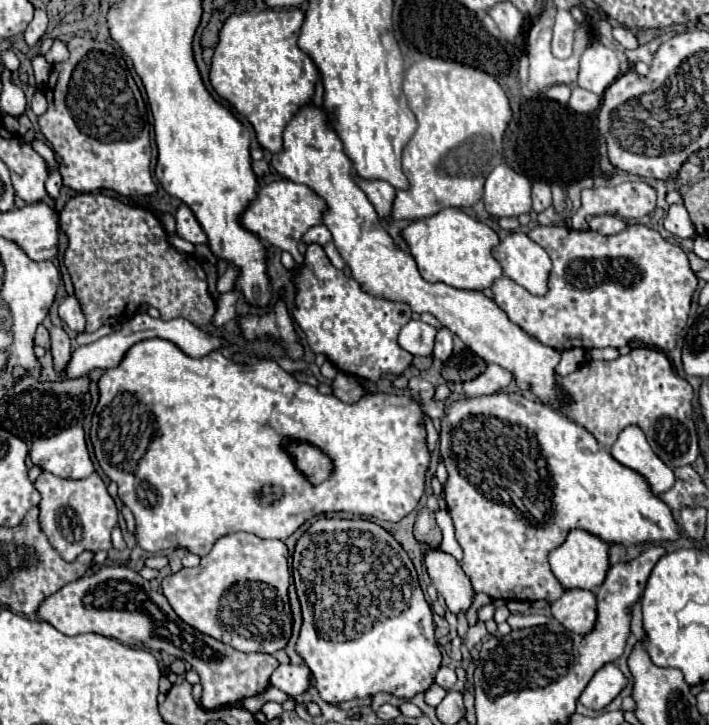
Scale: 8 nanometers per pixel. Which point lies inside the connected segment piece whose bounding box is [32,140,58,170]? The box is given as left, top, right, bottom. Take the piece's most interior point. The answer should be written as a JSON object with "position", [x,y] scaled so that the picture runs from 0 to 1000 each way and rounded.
{"position":[62,208]}

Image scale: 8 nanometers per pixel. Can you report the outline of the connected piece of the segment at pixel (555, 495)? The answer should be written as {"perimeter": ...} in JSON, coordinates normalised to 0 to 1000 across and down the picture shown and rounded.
{"perimeter":[[[708,541],[638,554],[621,590],[621,626],[632,648],[629,695],[635,692],[643,745],[654,759],[649,781],[666,800],[669,814],[691,825],[728,825],[739,830],[787,828],[795,811],[773,781],[773,764],[793,753],[810,728],[877,753],[903,748],[934,750],[962,742],[962,728],[942,695],[920,679],[908,657],[869,637],[824,588],[815,588],[790,566],[762,552]]]}

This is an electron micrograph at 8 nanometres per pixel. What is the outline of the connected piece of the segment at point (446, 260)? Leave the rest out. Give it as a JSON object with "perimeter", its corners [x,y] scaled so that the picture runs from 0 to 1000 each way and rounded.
{"perimeter":[[[629,287],[612,298],[584,303],[570,317],[570,331],[590,361],[595,383],[604,389],[623,389],[646,400],[683,400],[711,381],[708,367],[694,353],[694,342],[705,337],[702,323],[649,290]]]}

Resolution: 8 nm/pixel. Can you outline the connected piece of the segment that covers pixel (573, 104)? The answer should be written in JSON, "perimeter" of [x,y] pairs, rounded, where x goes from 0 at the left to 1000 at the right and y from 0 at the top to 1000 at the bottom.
{"perimeter":[[[807,121],[807,132],[804,132],[801,146],[810,154],[832,157],[832,154],[841,154],[846,149],[846,141],[849,141],[849,132],[838,130],[832,124],[824,124],[824,121]]]}

